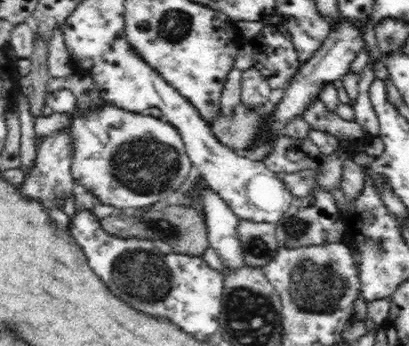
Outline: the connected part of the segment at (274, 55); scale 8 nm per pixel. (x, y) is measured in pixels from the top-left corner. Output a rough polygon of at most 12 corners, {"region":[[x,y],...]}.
{"region":[[264,25],[254,36],[253,68],[271,89],[300,70],[288,30]]}

